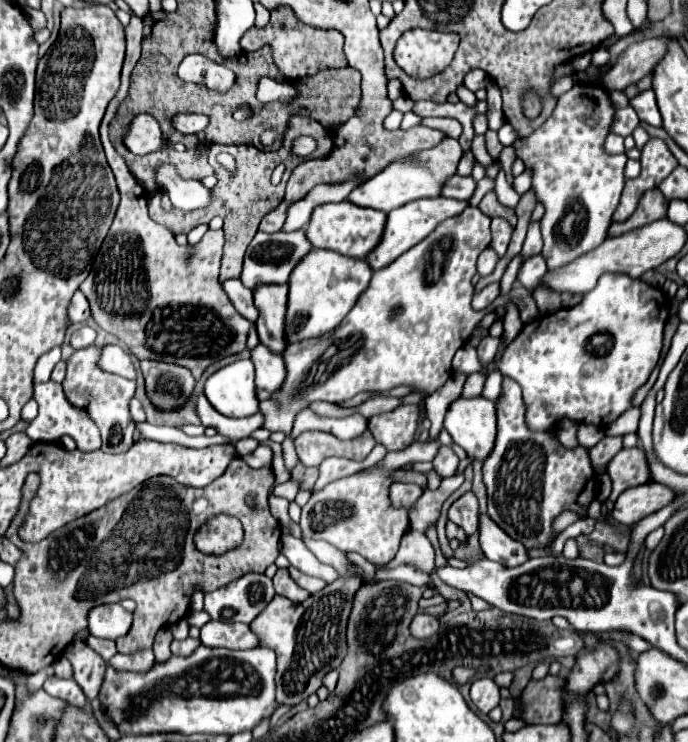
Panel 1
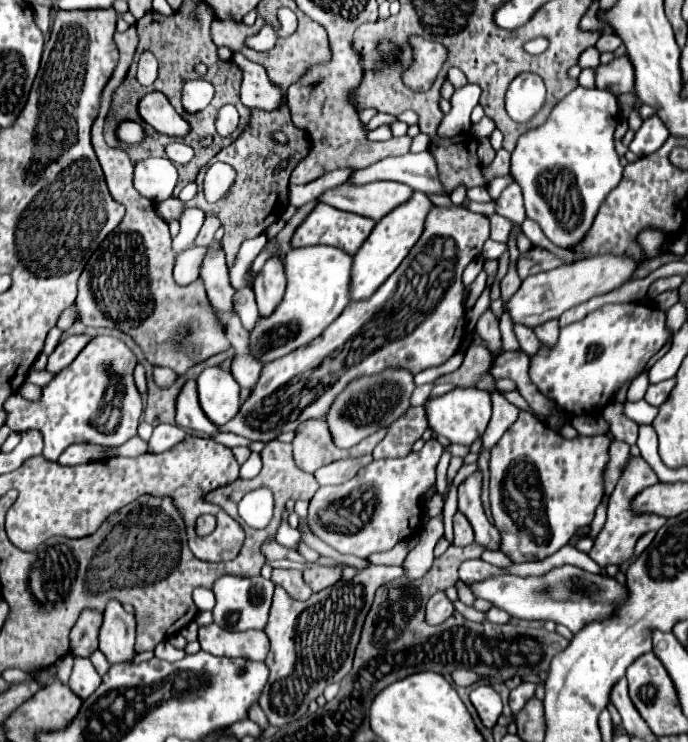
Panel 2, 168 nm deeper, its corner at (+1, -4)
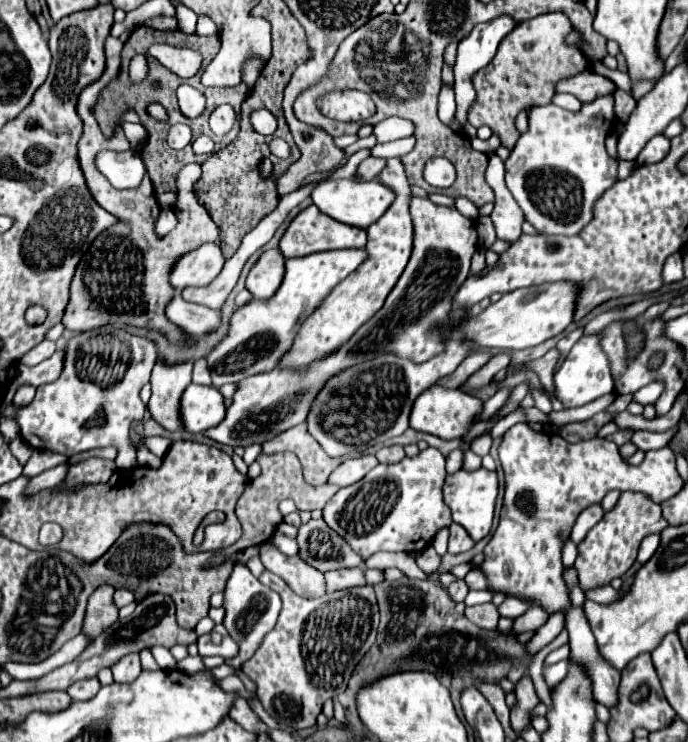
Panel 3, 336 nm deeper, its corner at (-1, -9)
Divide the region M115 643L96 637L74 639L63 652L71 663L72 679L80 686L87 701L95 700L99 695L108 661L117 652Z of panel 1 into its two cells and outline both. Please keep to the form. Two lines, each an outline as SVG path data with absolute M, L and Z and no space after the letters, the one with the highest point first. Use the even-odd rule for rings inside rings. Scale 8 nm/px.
M88 637L85 641L87 645L89 645L94 652L96 652L96 654L99 654L100 658L103 658L104 663L108 663L108 661L117 652L115 641L96 637Z
M85 640L71 641L63 655L71 663L74 683L80 686L87 701L95 700L103 685L108 663L104 663Z

